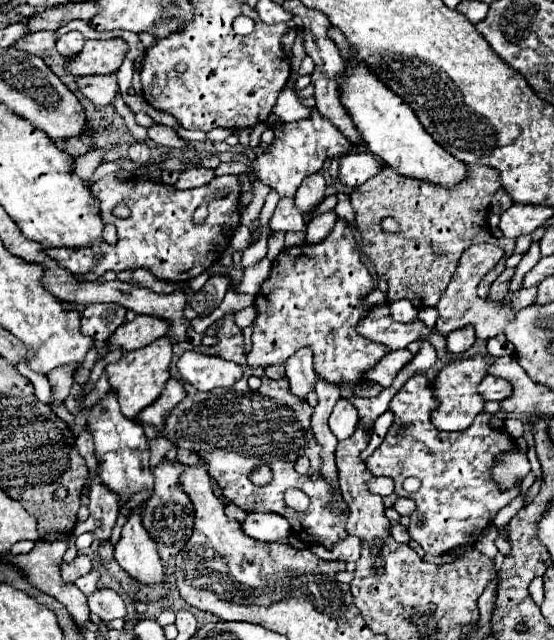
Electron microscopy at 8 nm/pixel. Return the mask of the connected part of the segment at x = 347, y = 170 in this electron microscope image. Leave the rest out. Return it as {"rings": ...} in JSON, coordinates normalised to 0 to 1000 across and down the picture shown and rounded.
{"rings":[[[646,238],[646,241],[625,241],[614,247],[614,272],[610,281],[625,291],[650,291],[664,278],[679,275],[690,266],[690,253],[668,241],[668,238]]]}

